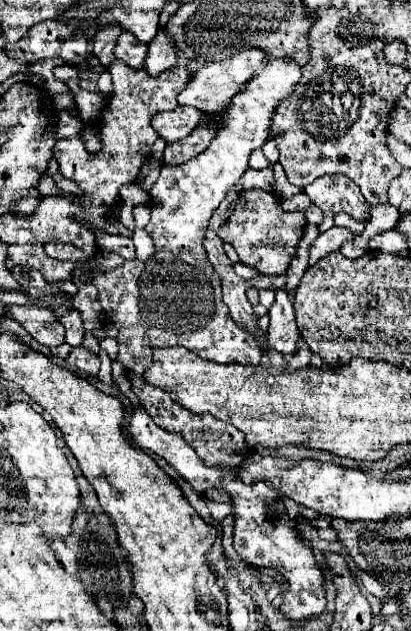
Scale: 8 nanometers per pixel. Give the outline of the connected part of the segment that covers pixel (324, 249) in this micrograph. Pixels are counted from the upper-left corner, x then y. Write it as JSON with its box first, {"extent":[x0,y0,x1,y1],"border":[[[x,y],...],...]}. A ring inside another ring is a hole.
{"extent":[309,226,355,266],"border":[[[341,226],[329,228],[325,234],[319,234],[319,238],[311,244],[311,248],[309,248],[309,264],[313,266],[319,258],[339,250],[339,246],[343,242],[349,242],[353,238],[355,238],[355,234],[349,228],[341,228]]]}

